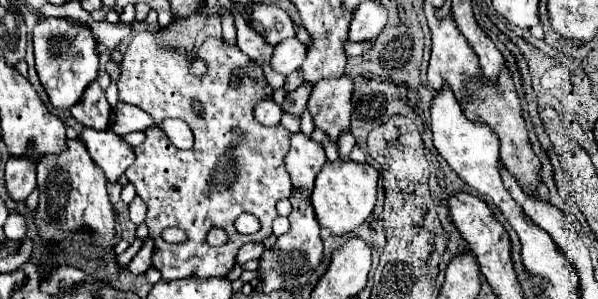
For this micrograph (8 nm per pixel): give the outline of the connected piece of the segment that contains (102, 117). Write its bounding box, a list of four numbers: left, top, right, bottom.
[71,82,111,130]

